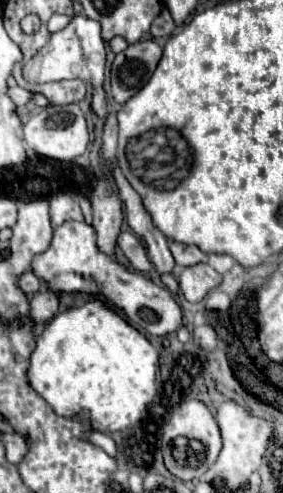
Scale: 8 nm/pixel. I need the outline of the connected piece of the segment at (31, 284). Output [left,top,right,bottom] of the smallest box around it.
[19,273,41,295]

